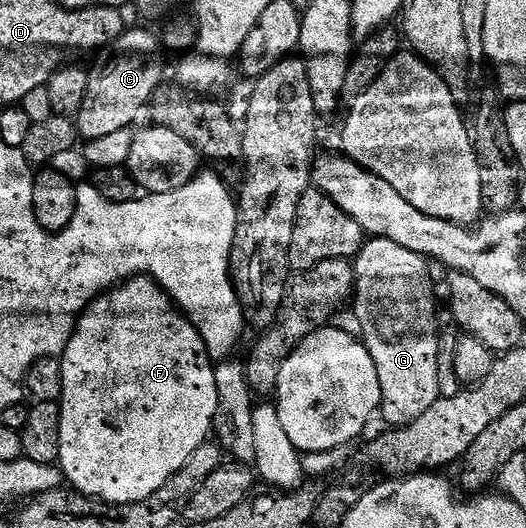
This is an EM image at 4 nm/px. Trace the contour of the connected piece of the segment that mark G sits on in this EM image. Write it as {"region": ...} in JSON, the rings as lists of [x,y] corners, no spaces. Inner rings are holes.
{"region":[[[383,237],[367,240],[352,261],[352,310],[360,319],[361,342],[376,363],[376,389],[382,392],[382,417],[387,426],[401,427],[420,419],[439,399],[438,306],[430,261]]]}

